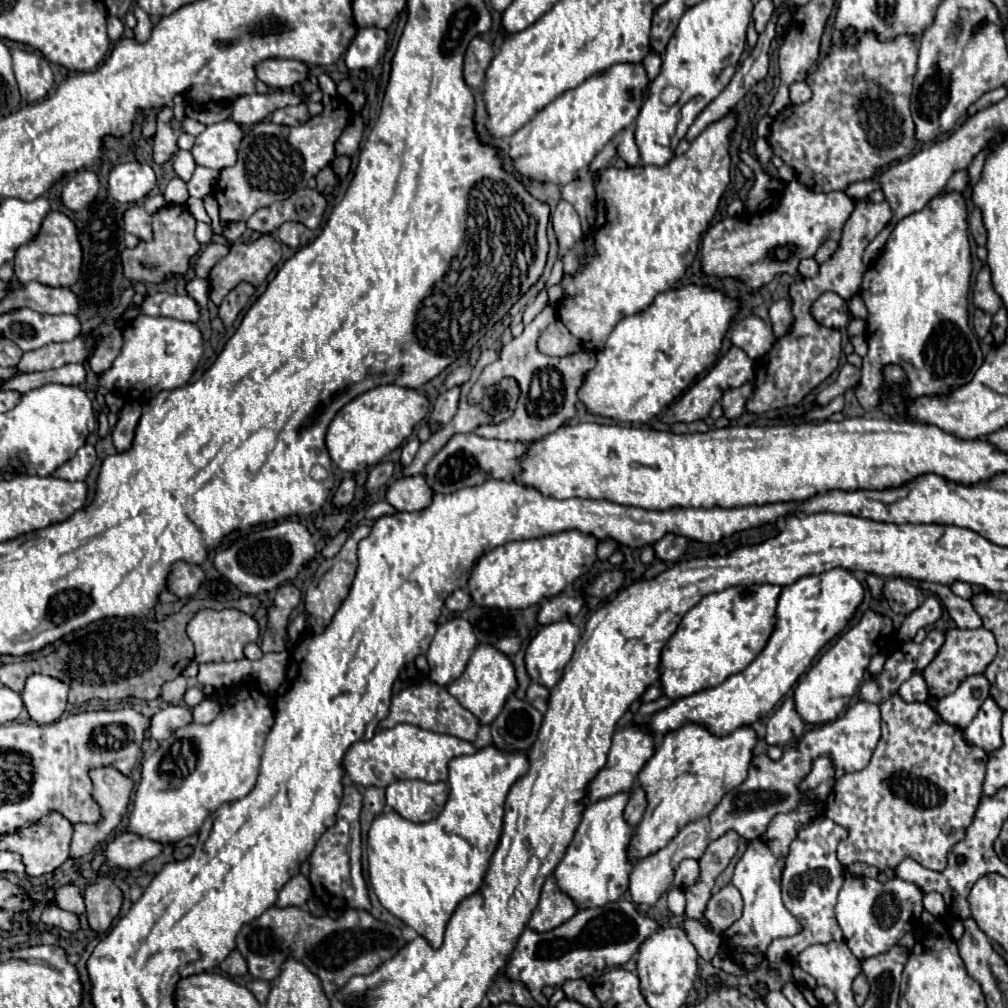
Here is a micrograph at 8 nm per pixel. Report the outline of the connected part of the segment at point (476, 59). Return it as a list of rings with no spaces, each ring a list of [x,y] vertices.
[[[474,38],[468,44],[466,56],[464,56],[464,80],[470,88],[478,88],[484,82],[484,72],[492,56],[494,56],[492,46],[482,38]]]

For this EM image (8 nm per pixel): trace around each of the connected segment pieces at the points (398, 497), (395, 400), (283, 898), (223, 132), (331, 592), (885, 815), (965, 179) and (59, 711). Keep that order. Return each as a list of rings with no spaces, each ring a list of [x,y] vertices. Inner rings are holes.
[[[426,474],[402,476],[390,482],[386,490],[386,502],[398,512],[418,512],[430,506],[432,488],[426,482]]]
[[[394,384],[376,386],[352,402],[348,402],[326,432],[326,446],[332,462],[346,472],[358,472],[368,466],[376,466],[386,454],[396,450],[414,430],[414,426],[428,414],[428,398],[412,388]]]
[[[294,874],[286,882],[286,886],[280,890],[276,906],[278,908],[288,908],[288,906],[304,908],[304,904],[308,902],[310,896],[312,896],[312,886],[310,886],[308,878],[304,874]]]
[[[224,120],[206,126],[206,130],[196,136],[192,156],[198,166],[222,170],[236,164],[236,152],[240,140],[242,140],[242,128],[234,120]]]
[[[358,526],[350,536],[348,540],[344,542],[342,550],[332,558],[332,568],[318,580],[316,586],[310,586],[306,590],[306,612],[308,612],[308,618],[310,618],[310,626],[314,630],[314,634],[322,634],[326,630],[326,626],[330,624],[332,616],[336,614],[336,610],[340,608],[340,604],[344,602],[344,598],[348,596],[350,592],[350,586],[352,586],[352,580],[354,580],[354,574],[356,574],[356,566],[358,566],[358,560],[356,560],[356,546],[362,538],[366,538],[370,534],[370,526]]]
[[[892,694],[890,700],[880,704],[882,736],[872,754],[870,764],[852,774],[836,780],[826,798],[826,816],[848,830],[848,838],[838,844],[838,860],[848,866],[866,862],[882,870],[896,868],[902,858],[910,856],[930,870],[944,870],[948,848],[964,836],[964,828],[972,822],[972,812],[982,796],[988,754],[982,748],[970,746],[962,730],[946,724],[928,704],[904,704],[900,696]]]
[[[958,170],[950,180],[948,180],[948,184],[946,184],[946,192],[962,192],[966,186],[970,184],[970,176],[968,176],[968,172],[966,170]]]
[[[32,674],[22,690],[22,700],[30,718],[38,724],[56,722],[66,710],[68,690],[70,686],[58,678]]]

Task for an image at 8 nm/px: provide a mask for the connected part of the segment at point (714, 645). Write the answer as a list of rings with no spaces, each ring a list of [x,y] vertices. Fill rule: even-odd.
[[[762,584],[756,588],[752,586],[730,586],[722,592],[714,592],[704,596],[692,610],[688,610],[682,616],[682,622],[678,630],[672,634],[668,644],[662,650],[660,656],[660,684],[664,696],[670,700],[678,700],[684,696],[690,696],[694,692],[706,690],[708,686],[714,688],[722,684],[728,676],[742,672],[764,648],[768,636],[772,634],[772,624],[776,624],[776,600],[780,596],[782,588],[774,584]]]

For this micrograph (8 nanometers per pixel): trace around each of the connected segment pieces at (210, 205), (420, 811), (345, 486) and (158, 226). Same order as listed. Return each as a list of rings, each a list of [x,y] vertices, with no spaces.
[[[204,196],[204,198],[202,198],[202,202],[204,202],[204,208],[206,208],[208,216],[212,218],[212,228],[214,233],[221,235],[222,226],[220,225],[218,202],[216,202],[216,198],[214,198],[214,196]]]
[[[398,780],[386,788],[386,804],[406,820],[430,822],[430,820],[438,818],[438,814],[444,810],[444,804],[448,800],[448,790],[450,788],[446,782],[428,784],[424,780]]]
[[[350,478],[342,480],[342,484],[338,486],[338,490],[334,492],[334,498],[332,498],[334,506],[336,506],[336,508],[346,508],[346,506],[350,506],[350,502],[354,500],[354,488],[356,488],[354,480],[350,480]]]
[[[168,204],[162,210],[158,210],[152,216],[152,228],[154,228],[154,240],[152,242],[140,242],[134,250],[124,250],[122,266],[124,276],[130,282],[162,282],[164,274],[184,274],[188,270],[190,258],[198,254],[200,244],[194,238],[196,220],[188,214],[184,206]]]

